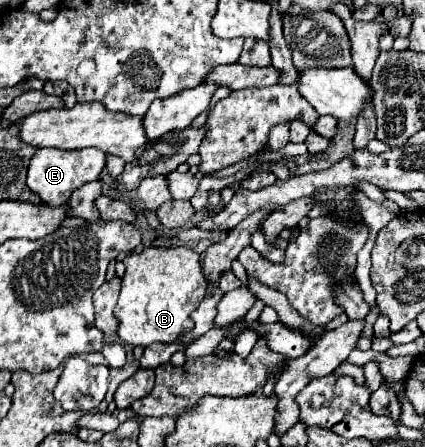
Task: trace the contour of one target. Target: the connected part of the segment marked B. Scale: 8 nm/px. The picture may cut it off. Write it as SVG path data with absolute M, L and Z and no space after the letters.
M145 247L141 253L127 255L123 263L127 271L115 307L119 339L143 347L149 347L151 343L175 343L193 327L189 315L205 299L207 281L203 277L199 253L189 247Z

